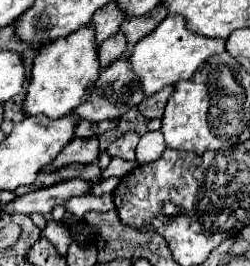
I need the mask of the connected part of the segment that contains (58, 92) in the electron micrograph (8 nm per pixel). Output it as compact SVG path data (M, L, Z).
M87 25L85 29L81 27L67 39L57 39L55 43L43 47L37 53L21 109L25 115L45 115L49 119L61 119L73 113L75 107L79 107L87 99L87 89L95 85L97 77L99 77L97 45L93 31Z

